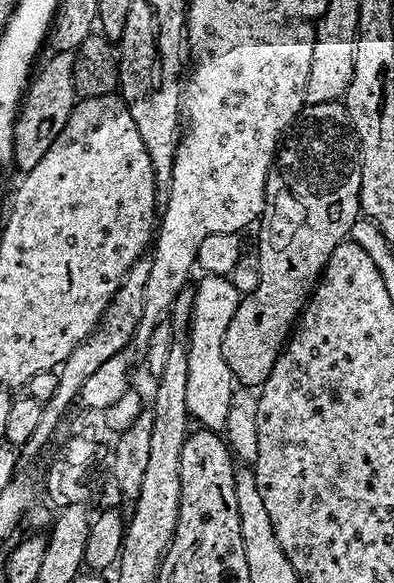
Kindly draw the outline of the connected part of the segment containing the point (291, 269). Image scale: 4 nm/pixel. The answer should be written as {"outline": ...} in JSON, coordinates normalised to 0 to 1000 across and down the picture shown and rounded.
{"outline":[[[871,175],[787,177],[769,184],[690,269],[670,340],[680,417],[655,424],[662,482],[650,496],[612,511],[563,581],[563,609],[589,635],[596,655],[637,667],[657,666],[685,647],[721,590],[746,566],[746,556],[812,482],[822,456],[838,448],[838,434],[848,434],[855,420],[886,408],[891,388],[916,374],[914,262]]]}

